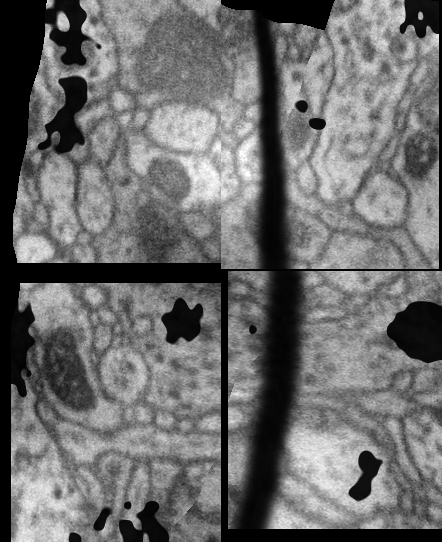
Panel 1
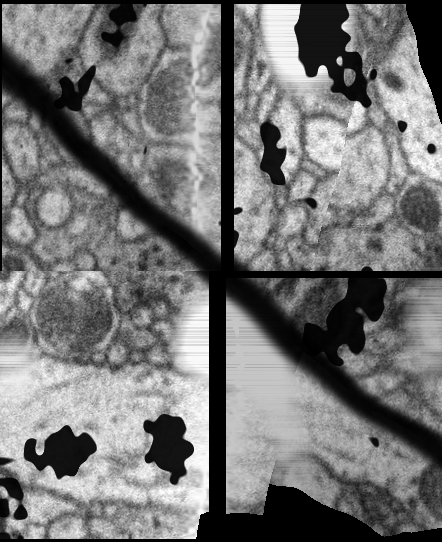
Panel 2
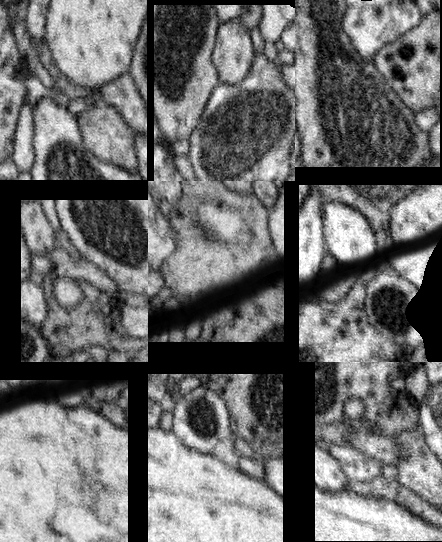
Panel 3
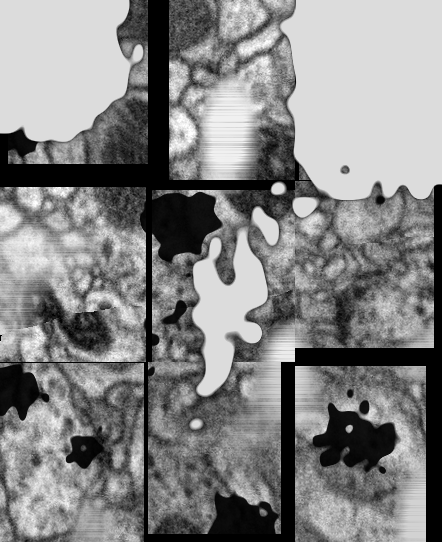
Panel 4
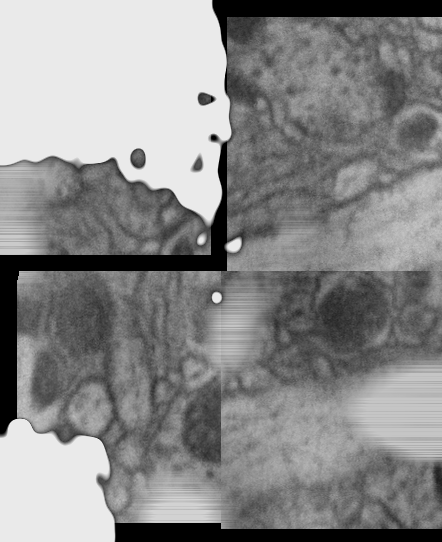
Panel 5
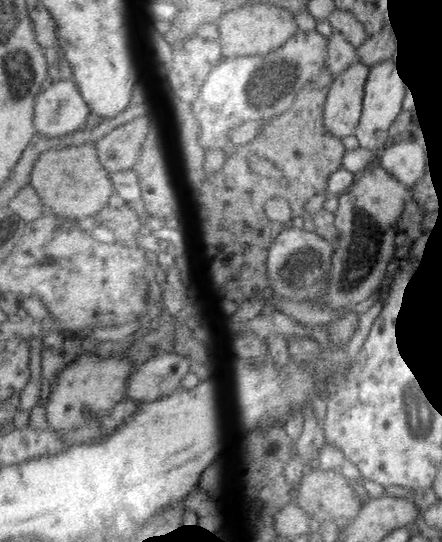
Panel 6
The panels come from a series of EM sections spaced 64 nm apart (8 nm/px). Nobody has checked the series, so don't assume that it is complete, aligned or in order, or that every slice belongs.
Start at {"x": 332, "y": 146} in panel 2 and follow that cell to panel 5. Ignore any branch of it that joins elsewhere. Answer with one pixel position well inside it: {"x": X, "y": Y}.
{"x": 89, "y": 412}

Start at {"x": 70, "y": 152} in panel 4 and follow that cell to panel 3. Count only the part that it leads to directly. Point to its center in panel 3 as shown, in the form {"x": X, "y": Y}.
{"x": 40, "y": 235}

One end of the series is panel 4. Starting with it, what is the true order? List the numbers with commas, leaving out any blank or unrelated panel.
4, 1, 6, 5, 2, 3

